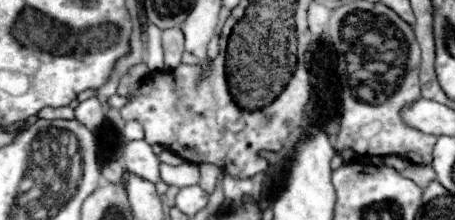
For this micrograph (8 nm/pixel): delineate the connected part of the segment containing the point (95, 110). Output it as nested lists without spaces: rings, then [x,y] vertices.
[[[96,95],[90,97],[90,99],[86,99],[86,101],[82,101],[82,103],[76,107],[76,119],[78,119],[82,125],[86,125],[88,129],[92,129],[92,131],[96,131],[96,129],[104,123],[104,117],[106,117],[104,107],[102,107],[102,103],[98,101]]]

